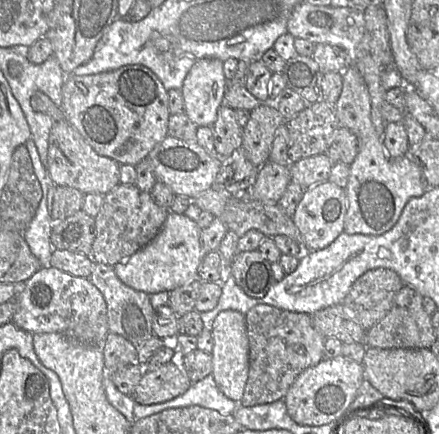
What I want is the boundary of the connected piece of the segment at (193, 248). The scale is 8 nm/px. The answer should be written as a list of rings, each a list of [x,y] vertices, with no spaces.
[[[170,212],[158,234],[127,259],[114,265],[117,277],[134,290],[147,294],[170,292],[198,278],[198,267],[205,255],[200,242],[201,228],[184,213]]]

